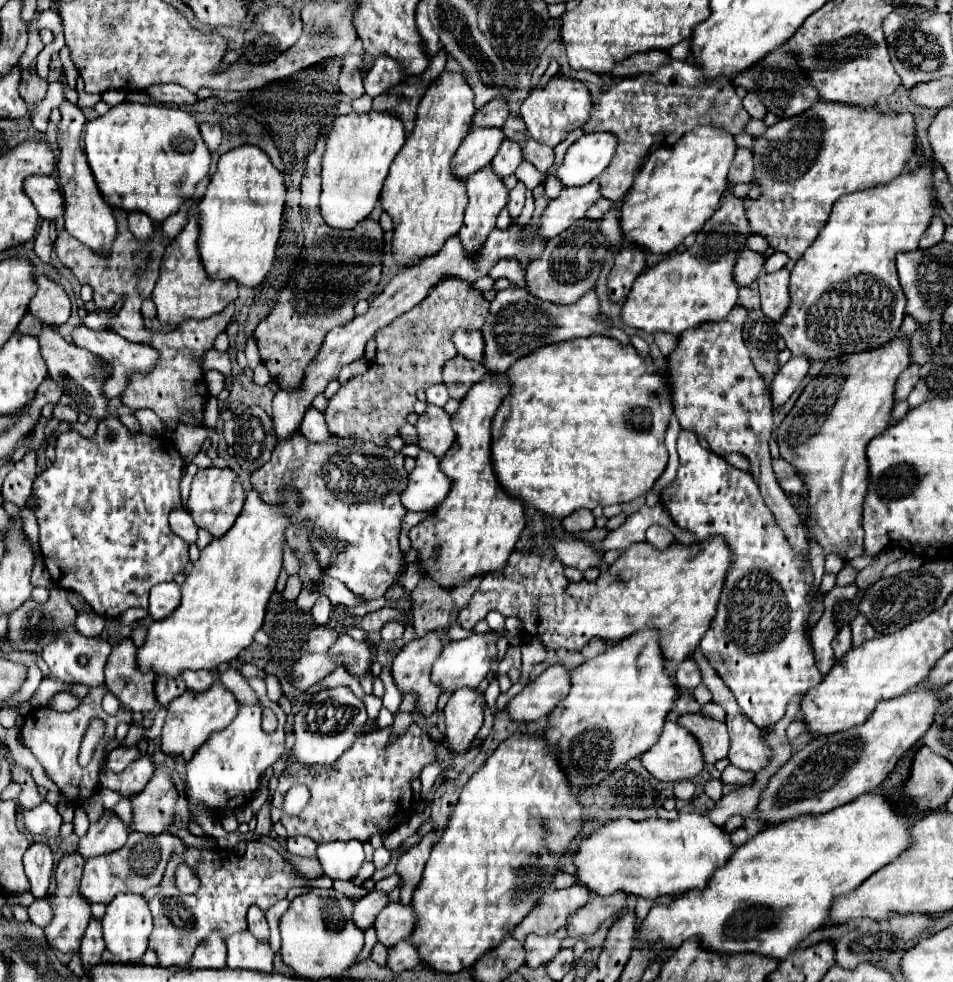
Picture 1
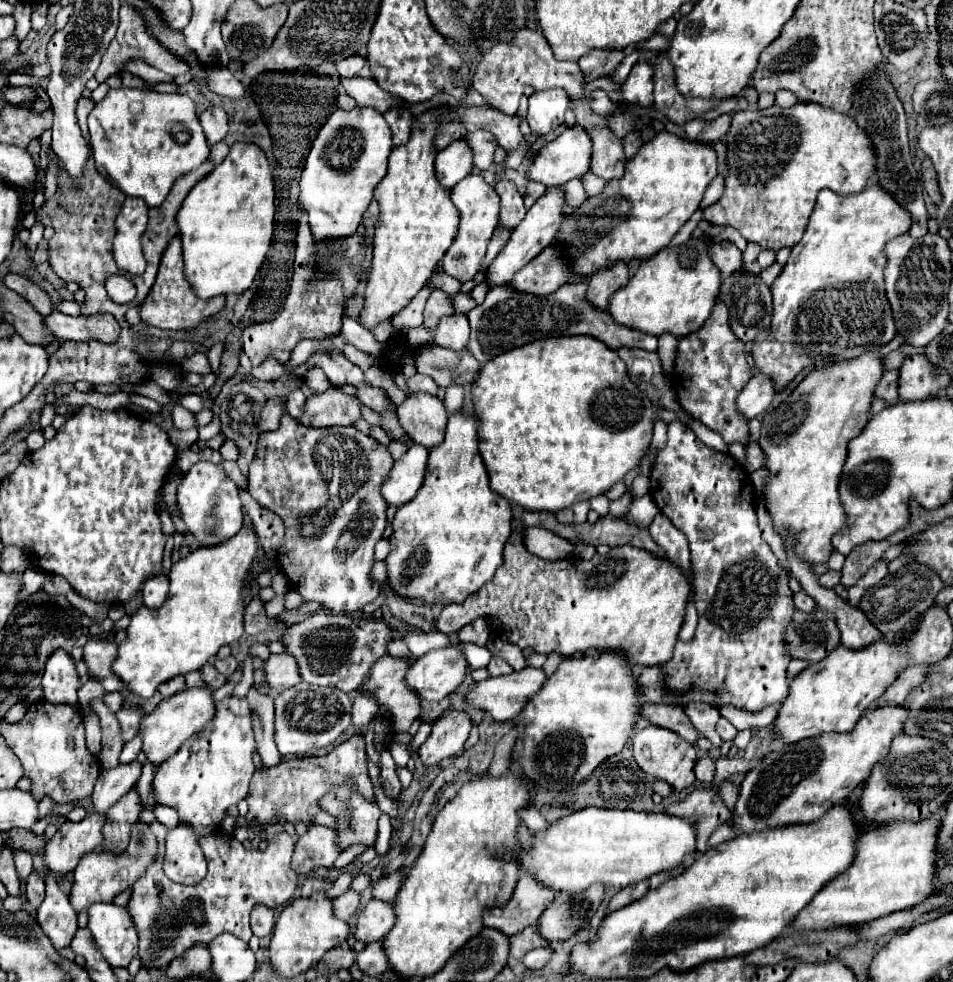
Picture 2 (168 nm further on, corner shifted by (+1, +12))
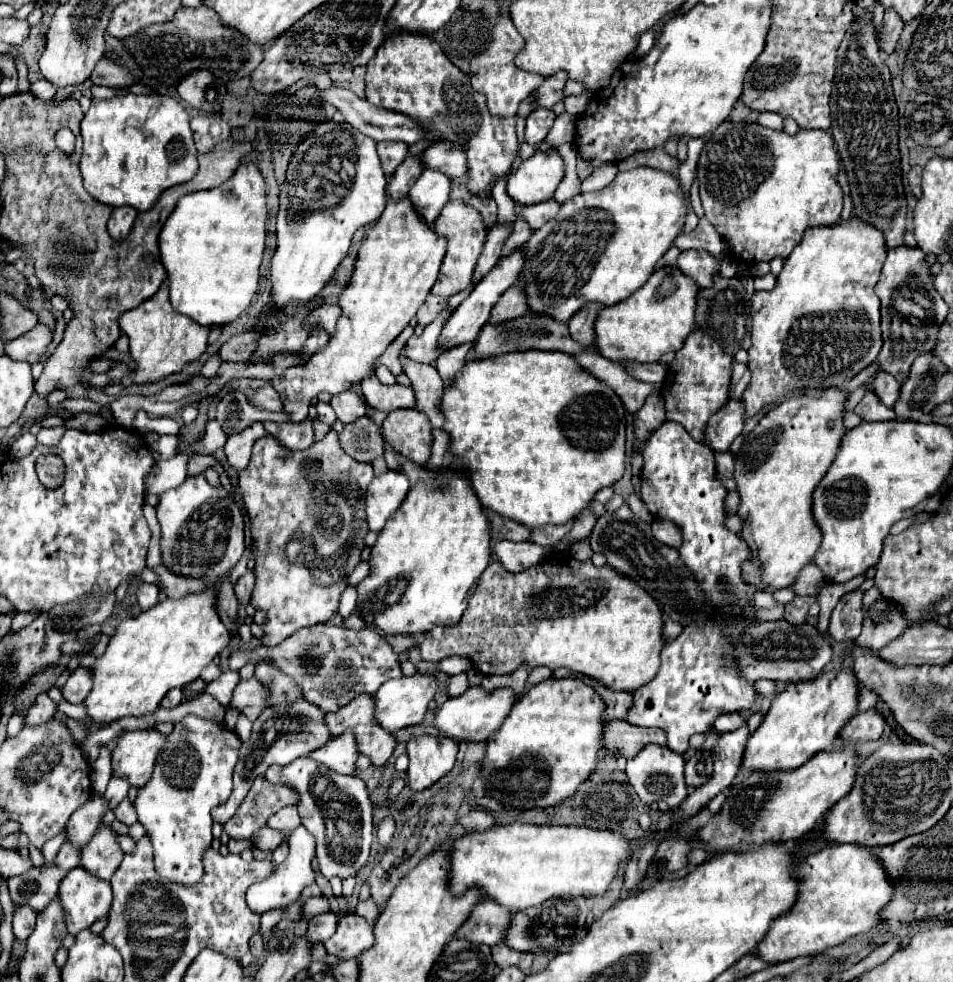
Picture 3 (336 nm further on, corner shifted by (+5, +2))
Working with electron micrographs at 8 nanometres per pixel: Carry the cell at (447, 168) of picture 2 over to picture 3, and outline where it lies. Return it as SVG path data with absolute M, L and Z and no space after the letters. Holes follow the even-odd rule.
M425 169L411 187L409 199L415 211L421 215L421 219L427 225L431 225L439 217L443 205L449 201L449 191L451 191L451 183L447 175Z

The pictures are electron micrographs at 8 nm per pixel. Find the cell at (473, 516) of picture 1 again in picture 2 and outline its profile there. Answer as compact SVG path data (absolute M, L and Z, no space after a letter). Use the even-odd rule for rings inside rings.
M451 413L445 441L429 451L427 481L423 483L423 489L419 489L407 505L397 509L391 535L393 551L387 557L387 573L389 585L399 591L399 595L425 599L429 605L461 603L465 597L483 587L503 565L503 549L511 535L513 509L505 497L499 497L489 487L489 475L477 447L479 423L481 421L475 413Z

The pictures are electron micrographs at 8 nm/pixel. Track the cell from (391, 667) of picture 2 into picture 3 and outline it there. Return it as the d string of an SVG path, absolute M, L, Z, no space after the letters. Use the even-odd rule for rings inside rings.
M361 695L353 699L347 707L337 713L325 715L325 725L329 727L329 737L335 739L345 731L353 731L357 741L357 751L371 759L373 767L383 767L395 749L395 739L389 731L383 731L373 721L373 699L371 695Z

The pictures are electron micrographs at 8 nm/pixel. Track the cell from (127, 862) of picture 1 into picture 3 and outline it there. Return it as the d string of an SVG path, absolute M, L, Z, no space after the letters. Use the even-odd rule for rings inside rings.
M75 867L61 879L59 903L67 931L77 935L107 915L111 907L111 885L109 881L95 879L83 867Z

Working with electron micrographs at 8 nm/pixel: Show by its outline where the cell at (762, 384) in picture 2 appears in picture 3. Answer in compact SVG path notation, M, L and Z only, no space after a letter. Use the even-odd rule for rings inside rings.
M731 399L707 421L707 427L703 431L703 443L713 451L727 451L733 439L743 429L743 411L743 403Z

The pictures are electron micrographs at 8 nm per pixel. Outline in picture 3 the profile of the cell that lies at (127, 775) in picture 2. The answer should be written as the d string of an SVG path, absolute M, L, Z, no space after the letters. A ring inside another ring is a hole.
M91 795L91 799L69 817L69 823L65 827L67 841L73 843L75 847L83 849L91 841L91 837L95 835L95 831L99 829L99 823L101 823L99 817L107 809L109 807L107 807L107 801L103 797Z

